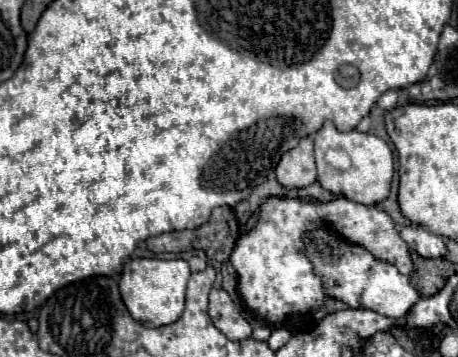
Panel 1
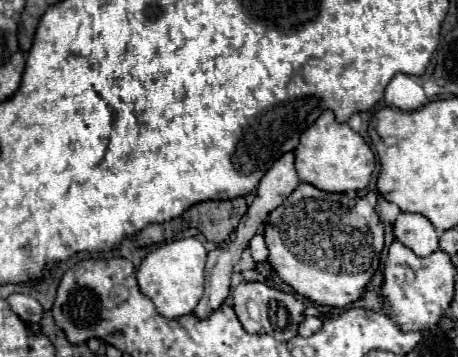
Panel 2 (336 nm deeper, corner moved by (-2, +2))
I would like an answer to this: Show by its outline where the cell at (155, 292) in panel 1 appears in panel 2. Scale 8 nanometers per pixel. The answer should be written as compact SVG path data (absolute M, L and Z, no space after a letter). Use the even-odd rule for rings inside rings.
M178 239L156 247L142 259L138 267L140 291L154 303L156 311L166 319L178 319L188 315L198 305L204 293L204 265L206 249L198 239Z

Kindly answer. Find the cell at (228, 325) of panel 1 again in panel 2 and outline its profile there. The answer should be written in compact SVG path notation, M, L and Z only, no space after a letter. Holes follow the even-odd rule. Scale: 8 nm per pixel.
M240 283L234 293L234 311L248 333L268 333L274 335L278 341L288 341L298 335L298 325L304 321L306 301L294 293L284 293L272 289L264 283Z

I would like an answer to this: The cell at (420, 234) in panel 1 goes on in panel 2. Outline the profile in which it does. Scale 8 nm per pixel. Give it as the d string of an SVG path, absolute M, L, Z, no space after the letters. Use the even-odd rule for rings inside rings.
M400 213L394 221L394 237L420 257L426 257L438 249L438 233L422 215Z

